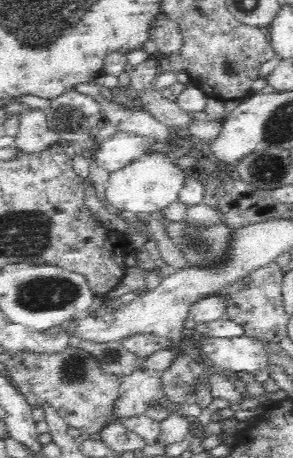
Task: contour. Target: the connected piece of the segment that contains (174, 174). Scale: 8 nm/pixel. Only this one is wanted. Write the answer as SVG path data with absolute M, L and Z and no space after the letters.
M148 150L127 168L109 175L105 183L105 196L111 202L111 206L117 208L119 212L131 212L136 215L139 215L139 212L153 214L153 212L162 211L178 199L178 192L188 173L190 172L183 171L176 166L174 159L169 156Z

